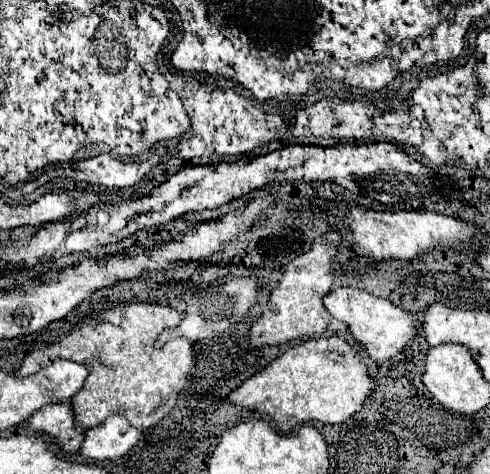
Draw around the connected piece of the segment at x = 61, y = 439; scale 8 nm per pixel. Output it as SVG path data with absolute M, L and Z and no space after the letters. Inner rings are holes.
M69 401L59 405L45 405L35 415L31 415L25 425L33 433L47 433L67 453L79 451L85 439L85 429L75 425L73 405Z

